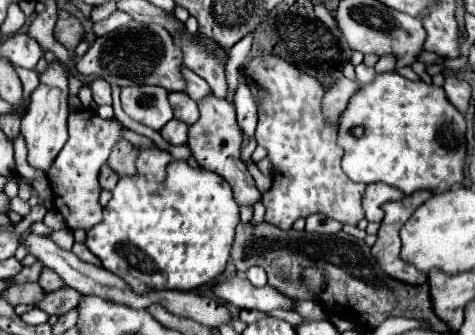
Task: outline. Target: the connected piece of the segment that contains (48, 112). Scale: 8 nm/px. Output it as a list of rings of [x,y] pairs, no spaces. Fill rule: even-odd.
[[[53,60],[47,64],[47,70],[39,76],[41,84],[33,90],[31,94],[31,104],[27,108],[27,114],[21,122],[21,134],[27,140],[27,148],[29,148],[29,164],[33,168],[39,170],[47,170],[51,166],[51,162],[55,160],[57,152],[61,152],[61,148],[65,146],[67,140],[67,116],[69,116],[69,72],[65,70],[65,66],[59,60]]]

